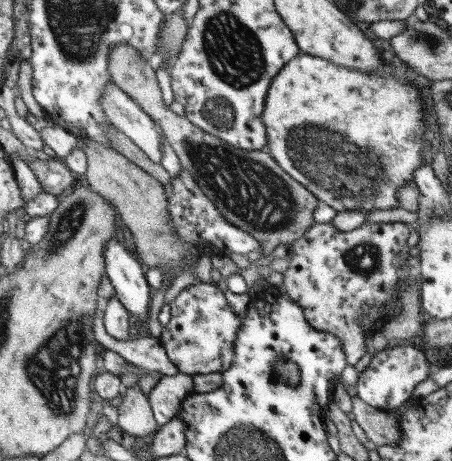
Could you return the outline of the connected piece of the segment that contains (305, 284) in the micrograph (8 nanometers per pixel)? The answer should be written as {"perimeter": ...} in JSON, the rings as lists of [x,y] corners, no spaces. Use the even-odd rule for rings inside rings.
{"perimeter":[[[401,222],[367,223],[348,232],[338,232],[330,223],[313,223],[305,236],[291,244],[291,255],[288,259],[290,264],[287,272],[283,274],[283,286],[292,301],[302,306],[313,330],[331,333],[341,341],[347,365],[351,368],[361,360],[366,349],[366,342],[363,342],[363,336],[359,334],[363,329],[359,326],[361,306],[367,304],[375,307],[385,304],[386,300],[392,300],[392,291],[396,288],[398,270],[401,268],[397,255],[406,249],[409,232],[410,226]]]}

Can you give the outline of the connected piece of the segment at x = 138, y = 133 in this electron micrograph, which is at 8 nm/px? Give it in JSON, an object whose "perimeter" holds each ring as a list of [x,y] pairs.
{"perimeter":[[[111,82],[103,94],[103,107],[112,124],[124,132],[155,162],[165,156],[163,135],[154,117],[129,96],[121,87]]]}

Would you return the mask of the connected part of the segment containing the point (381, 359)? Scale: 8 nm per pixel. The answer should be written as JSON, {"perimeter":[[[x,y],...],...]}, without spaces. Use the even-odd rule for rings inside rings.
{"perimeter":[[[413,345],[393,346],[372,355],[371,361],[355,384],[355,394],[365,404],[381,411],[391,411],[412,398],[413,389],[417,383],[421,383],[434,369],[432,358],[426,356],[425,352]]]}

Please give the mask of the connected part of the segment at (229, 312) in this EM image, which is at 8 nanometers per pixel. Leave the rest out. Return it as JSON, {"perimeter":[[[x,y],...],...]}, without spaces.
{"perimeter":[[[191,284],[169,305],[172,318],[164,326],[159,340],[180,373],[193,376],[219,372],[226,376],[237,355],[235,339],[244,320],[235,314],[232,305],[227,301],[226,292],[221,292],[216,284]]]}

